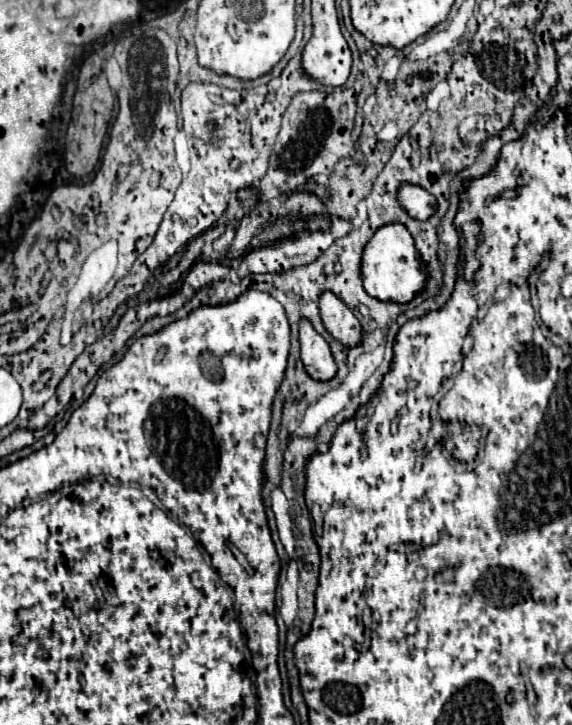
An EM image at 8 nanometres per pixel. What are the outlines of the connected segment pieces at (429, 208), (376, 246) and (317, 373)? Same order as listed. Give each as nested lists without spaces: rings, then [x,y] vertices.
[[[407,182],[399,186],[397,202],[415,220],[427,220],[437,208],[437,200],[427,190],[415,184],[407,184]]]
[[[399,222],[385,224],[371,236],[361,256],[361,278],[365,292],[379,300],[395,300],[405,304],[423,290],[427,276],[421,272],[421,262],[419,254],[415,252],[415,242],[411,240],[411,234],[403,224]]]
[[[307,318],[299,322],[299,344],[301,344],[301,360],[311,378],[329,380],[331,376],[335,376],[337,366],[331,356],[329,344]]]

